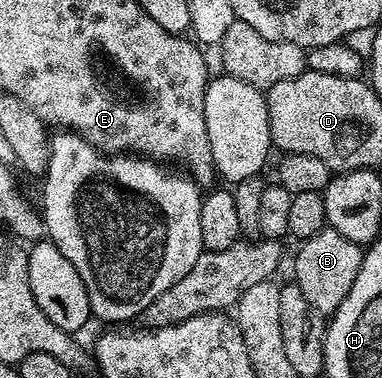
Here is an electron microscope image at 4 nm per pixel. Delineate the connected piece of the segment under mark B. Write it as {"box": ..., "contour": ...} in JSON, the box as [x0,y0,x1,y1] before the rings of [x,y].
{"box":[293,226,364,317],"contour":[[[324,226],[315,236],[301,240],[298,256],[294,259],[293,282],[312,305],[312,309],[323,317],[333,315],[334,311],[348,297],[348,289],[352,289],[352,281],[356,281],[356,273],[360,273],[360,265],[364,254],[363,248],[357,243],[348,241],[336,233],[336,229]]]}

